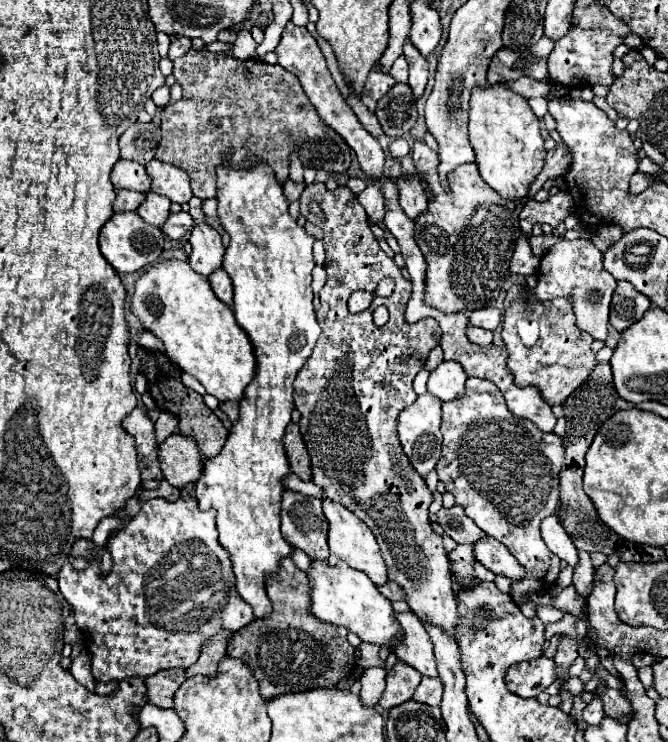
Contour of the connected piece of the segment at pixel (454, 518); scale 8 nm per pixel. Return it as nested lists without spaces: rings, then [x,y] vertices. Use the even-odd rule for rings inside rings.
[[[460,506],[440,508],[436,516],[444,532],[458,544],[474,544],[484,536],[484,532],[472,520],[468,520],[468,516],[464,516],[464,510]]]

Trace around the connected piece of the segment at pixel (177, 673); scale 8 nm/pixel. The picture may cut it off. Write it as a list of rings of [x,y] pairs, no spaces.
[[[172,668],[172,670],[164,670],[148,676],[144,680],[148,702],[158,708],[172,708],[172,696],[184,680],[186,680],[186,674],[182,668],[176,668],[176,670]]]

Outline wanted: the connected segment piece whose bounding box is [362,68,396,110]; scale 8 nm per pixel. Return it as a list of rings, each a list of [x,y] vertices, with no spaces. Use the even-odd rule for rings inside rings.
[[[380,68],[372,70],[366,78],[364,90],[362,90],[362,102],[368,106],[368,110],[376,108],[376,102],[396,84],[396,80],[392,80],[392,74],[388,72],[380,72]]]

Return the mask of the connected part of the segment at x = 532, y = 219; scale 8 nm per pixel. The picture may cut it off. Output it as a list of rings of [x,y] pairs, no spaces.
[[[562,188],[556,196],[550,196],[546,202],[528,200],[520,212],[520,226],[526,236],[530,236],[534,224],[550,224],[558,226],[566,216],[572,214],[572,196],[566,188]]]

